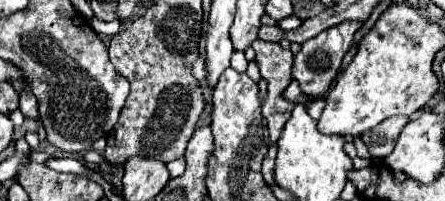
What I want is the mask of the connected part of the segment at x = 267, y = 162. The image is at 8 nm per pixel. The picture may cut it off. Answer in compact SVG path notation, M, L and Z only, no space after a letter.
M271 146L269 152L267 152L267 156L265 156L265 160L263 160L261 172L263 172L263 178L265 178L267 184L275 184L275 182L273 182L273 158L275 158L275 154L277 154L277 148Z

